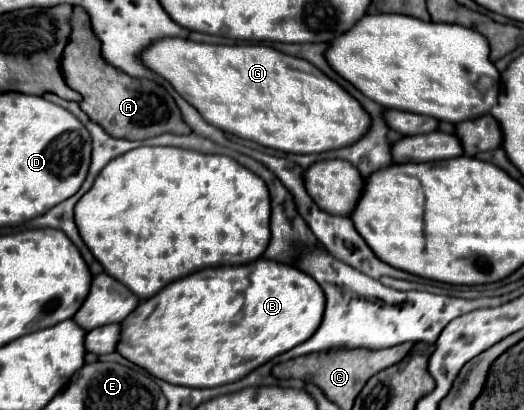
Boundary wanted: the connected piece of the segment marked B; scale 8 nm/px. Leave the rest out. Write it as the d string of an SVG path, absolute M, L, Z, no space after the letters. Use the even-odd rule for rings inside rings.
M257 259L247 265L209 267L169 283L151 299L139 303L125 319L117 351L163 381L189 387L219 387L243 379L265 361L301 345L321 325L323 311L325 293L319 283L295 265Z

